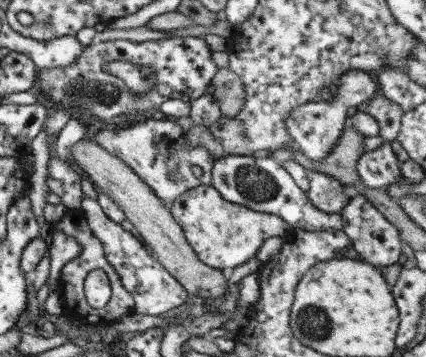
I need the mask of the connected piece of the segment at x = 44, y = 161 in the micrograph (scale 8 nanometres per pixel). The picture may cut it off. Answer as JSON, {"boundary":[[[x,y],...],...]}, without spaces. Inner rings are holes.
{"boundary":[[[40,132],[32,140],[30,150],[32,150],[30,154],[34,156],[34,172],[32,172],[32,176],[28,176],[30,182],[26,184],[26,194],[32,202],[32,212],[36,214],[36,220],[40,224],[40,238],[44,240],[46,246],[50,246],[52,244],[52,226],[46,224],[42,218],[42,208],[46,206],[46,192],[50,192],[48,184],[46,184],[50,154],[48,154],[48,142],[46,142],[44,132]]]}

